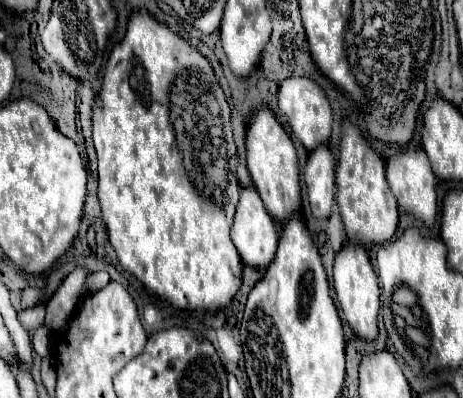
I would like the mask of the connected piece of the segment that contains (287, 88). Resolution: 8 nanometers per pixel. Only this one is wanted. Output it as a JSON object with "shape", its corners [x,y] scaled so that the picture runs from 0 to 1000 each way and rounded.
{"shape":[[[633,191],[633,196],[611,201],[603,216],[603,276],[616,286],[633,332],[641,337],[641,347],[654,357],[654,367],[667,382],[711,352],[715,312],[719,312],[715,266],[711,266],[711,251],[706,251],[698,221],[689,211],[680,211],[672,196]]]}

